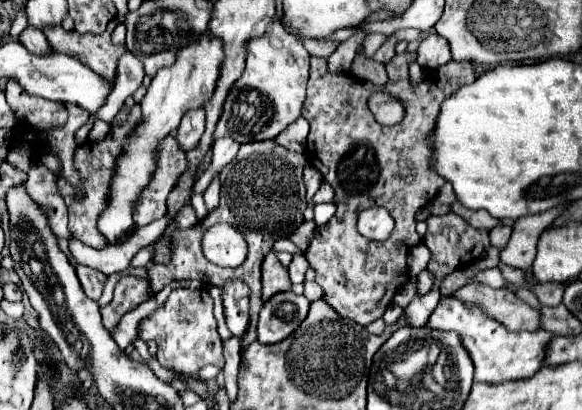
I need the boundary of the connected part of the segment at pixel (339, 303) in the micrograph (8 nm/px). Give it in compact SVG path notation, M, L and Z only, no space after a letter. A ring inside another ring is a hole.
M406 51L402 55L396 55L390 63L388 63L388 83L386 87L376 87L370 81L360 81L356 77L352 77L350 73L340 73L340 75L332 75L326 69L326 59L322 57L312 57L310 63L310 79L308 79L308 95L302 107L302 117L310 123L310 135L308 135L308 145L306 145L306 155L308 161L322 173L322 177L334 187L336 197L336 213L334 217L322 225L316 227L316 233L310 243L310 247L306 249L304 257L308 259L310 267L316 271L316 283L324 289L324 299L330 303L330 307L342 315L348 317L352 321L356 321L358 325L366 327L368 323L380 319L384 315L385 303L384 296L392 296L406 281L408 281L408 249L412 243L420 243L420 235L416 233L416 213L440 191L440 187L446 183L446 179L442 179L430 165L434 149L432 143L428 139L428 135L436 129L436 121L440 115L440 105L442 101L446 101L454 91L458 91L462 85L470 85L474 83L474 69L470 61L448 61L446 65L434 69L434 71L426 71L424 79L430 81L422 81L418 87L410 85L408 79L408 65L414 61L414 53ZM370 89L374 91L386 91L388 95L392 95L394 99L398 99L404 105L404 119L394 125L394 127L384 127L380 125L374 115L368 109L368 97L370 97ZM372 205L382 205L390 211L390 215L396 221L396 227L392 231L392 235L386 241L370 241L366 237L362 237L356 231L356 219L358 213L372 207Z

